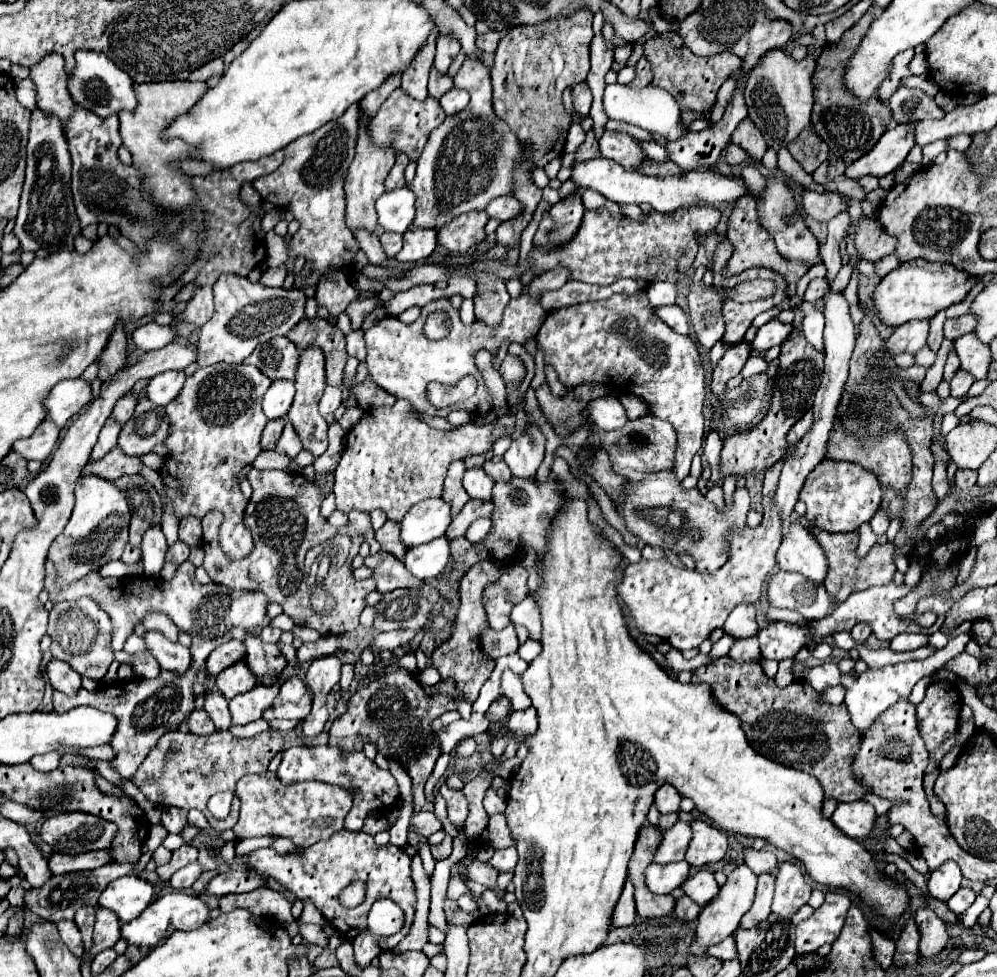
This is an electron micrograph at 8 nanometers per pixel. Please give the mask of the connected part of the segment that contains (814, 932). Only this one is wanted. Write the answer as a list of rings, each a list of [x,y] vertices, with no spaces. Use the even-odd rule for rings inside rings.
[[[826,894],[824,904],[796,926],[796,952],[808,954],[824,944],[832,944],[842,932],[850,904],[846,894]]]

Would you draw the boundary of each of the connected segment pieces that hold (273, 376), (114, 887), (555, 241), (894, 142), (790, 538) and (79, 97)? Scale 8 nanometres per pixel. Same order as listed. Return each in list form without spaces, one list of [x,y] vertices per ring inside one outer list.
[[[278,336],[256,346],[246,358],[246,364],[258,366],[258,370],[262,370],[262,374],[266,374],[270,380],[294,380],[298,356],[298,348],[286,336]]]
[[[122,876],[100,894],[98,906],[112,910],[122,924],[138,918],[154,898],[154,886],[138,876]]]
[[[578,194],[564,202],[554,204],[544,214],[540,228],[534,236],[534,244],[544,246],[544,248],[554,248],[568,242],[578,230],[582,216],[584,216],[584,204]]]
[[[898,124],[890,128],[868,154],[852,162],[846,168],[846,176],[848,178],[862,178],[862,176],[882,178],[894,172],[906,160],[906,154],[910,152],[912,146],[914,146],[912,128],[908,124]]]
[[[792,522],[788,534],[784,534],[776,554],[776,564],[788,572],[800,572],[814,582],[824,582],[828,568],[824,550],[800,522]]]
[[[78,50],[74,54],[74,58],[76,58],[76,66],[68,74],[68,92],[78,106],[98,114],[100,118],[106,118],[110,114],[118,114],[120,110],[134,110],[136,108],[132,78],[124,70],[120,70],[106,54]]]

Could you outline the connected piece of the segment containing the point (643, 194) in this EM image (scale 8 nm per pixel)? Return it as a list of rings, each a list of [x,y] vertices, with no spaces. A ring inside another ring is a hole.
[[[606,158],[588,160],[582,164],[572,166],[572,180],[580,188],[592,188],[598,190],[602,196],[606,196],[612,202],[618,204],[650,204],[658,212],[676,212],[684,206],[692,206],[698,202],[738,202],[738,198],[746,196],[746,184],[742,178],[734,174],[718,174],[712,170],[706,172],[686,172],[682,178],[652,178],[634,170],[624,170],[618,162],[610,162]]]

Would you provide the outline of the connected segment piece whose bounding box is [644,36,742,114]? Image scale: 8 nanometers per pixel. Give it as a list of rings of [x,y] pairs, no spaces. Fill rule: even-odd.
[[[654,36],[644,42],[644,56],[650,62],[652,72],[654,72],[652,84],[668,90],[674,96],[674,100],[678,102],[682,112],[692,110],[698,114],[710,112],[710,108],[714,106],[714,100],[716,100],[716,92],[722,86],[722,82],[730,74],[740,70],[740,66],[742,66],[742,60],[734,54],[714,54],[714,58],[698,58],[696,54],[690,54],[690,50],[686,50],[686,46],[674,48],[666,38],[660,38],[660,36]]]

